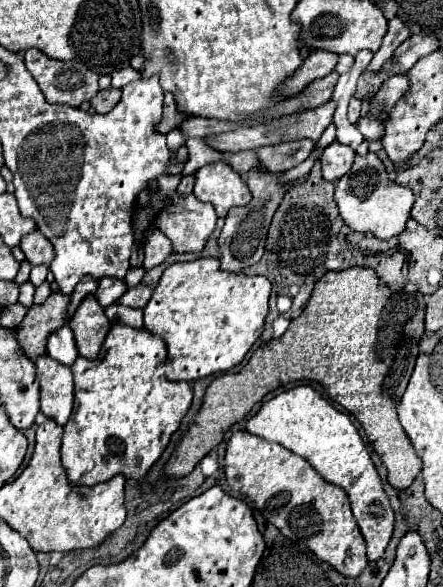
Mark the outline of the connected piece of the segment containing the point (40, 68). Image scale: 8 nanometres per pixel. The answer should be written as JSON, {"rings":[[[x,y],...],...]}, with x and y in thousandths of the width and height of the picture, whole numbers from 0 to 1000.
{"rings":[[[65,82],[56,89],[56,109],[61,109],[61,119],[70,123],[70,129],[84,136],[84,143],[88,143],[88,150],[102,160],[102,167],[106,167],[111,177],[147,177],[147,181],[178,184],[183,174],[205,170],[223,157],[223,143],[219,143],[223,126],[205,123],[183,106],[138,106],[138,102],[120,102],[120,99],[106,99],[93,85]]]}

